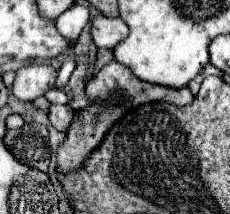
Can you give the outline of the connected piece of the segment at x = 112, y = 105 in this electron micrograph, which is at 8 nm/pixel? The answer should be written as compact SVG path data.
M117 61L107 63L97 75L93 75L89 79L87 95L91 99L91 105L87 109L81 109L79 113L75 113L67 139L57 151L57 167L61 173L77 169L89 157L89 153L93 149L97 149L97 145L101 143L101 139L105 137L109 127L115 121L119 121L121 115L125 115L127 111L131 111L143 103L149 103L149 101L167 101L173 105L189 105L195 99L195 95L189 91L189 87L173 89L173 87L163 87L163 85L153 85L153 83L141 81L131 73L129 67L125 67Z

